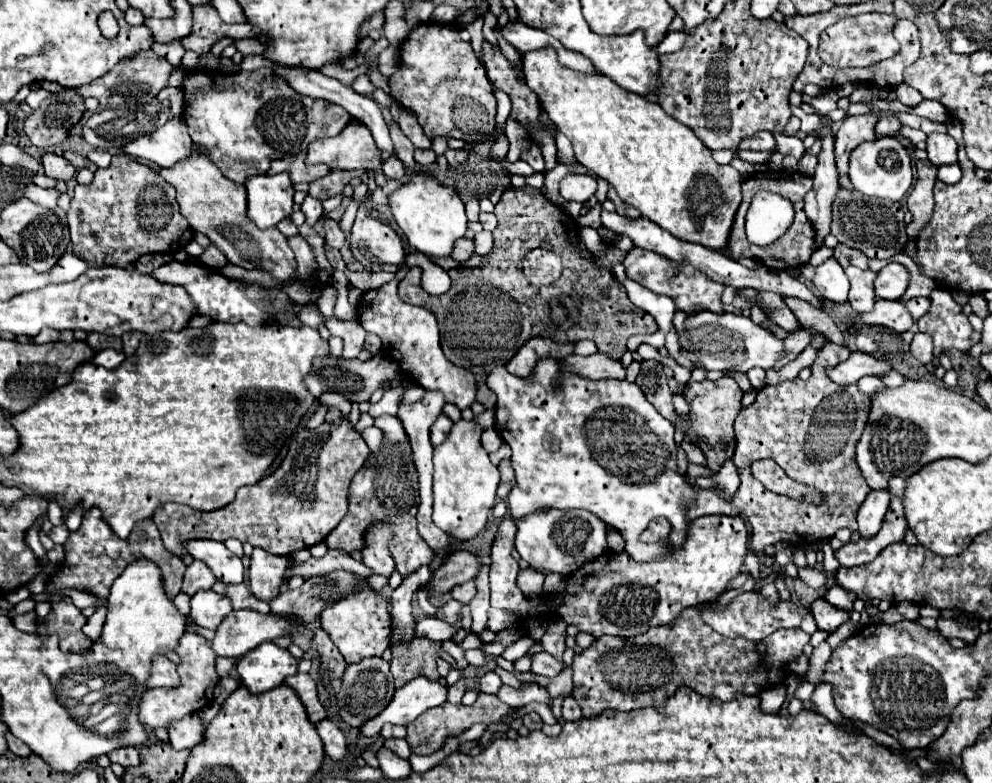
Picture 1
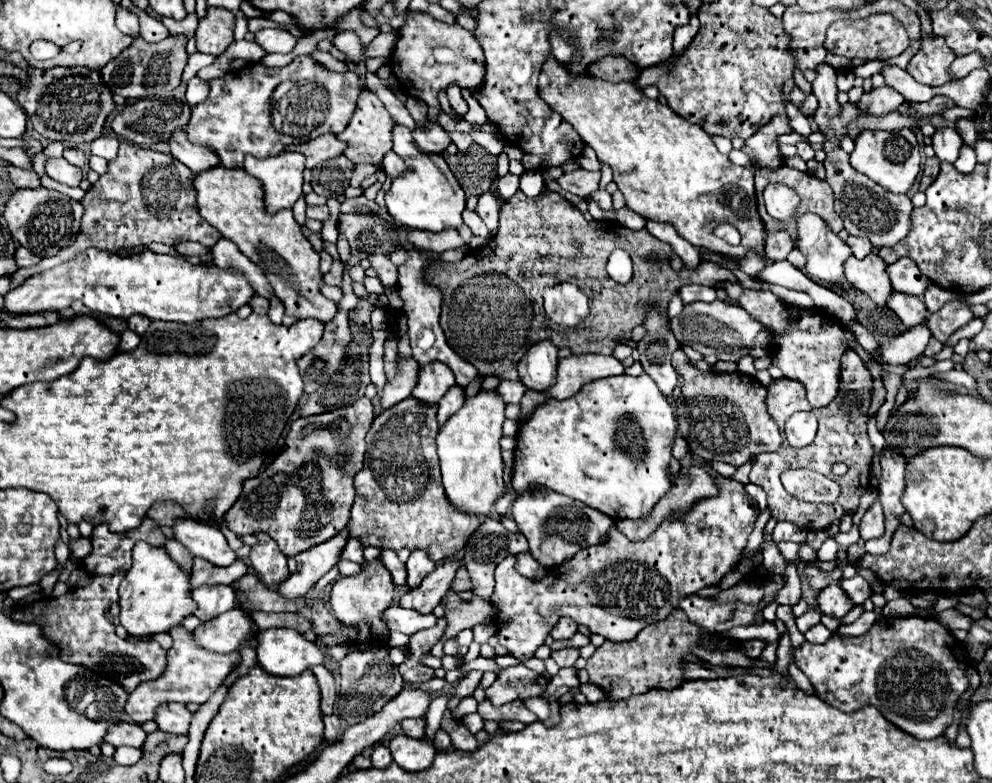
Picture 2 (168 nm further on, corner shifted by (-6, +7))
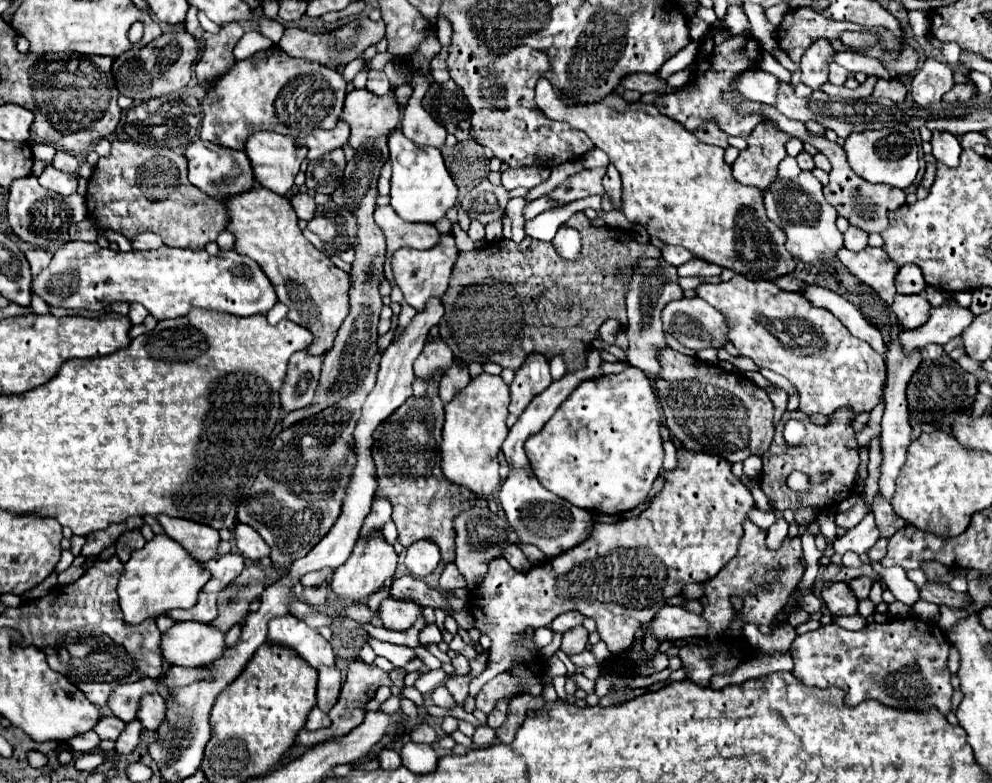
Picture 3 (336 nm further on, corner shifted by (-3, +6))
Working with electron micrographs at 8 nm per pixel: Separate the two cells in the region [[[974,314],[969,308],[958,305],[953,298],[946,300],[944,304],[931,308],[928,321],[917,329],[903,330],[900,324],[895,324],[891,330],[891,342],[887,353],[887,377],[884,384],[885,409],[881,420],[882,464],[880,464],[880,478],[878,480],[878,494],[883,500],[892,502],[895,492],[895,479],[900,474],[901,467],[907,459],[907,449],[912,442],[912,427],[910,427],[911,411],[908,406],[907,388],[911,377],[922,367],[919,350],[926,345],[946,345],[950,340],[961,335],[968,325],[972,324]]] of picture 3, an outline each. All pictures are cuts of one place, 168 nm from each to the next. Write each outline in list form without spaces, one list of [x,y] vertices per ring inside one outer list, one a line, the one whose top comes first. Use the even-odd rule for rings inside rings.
[[[953,298],[944,304],[931,308],[928,321],[917,329],[902,330],[897,334],[897,344],[901,352],[911,356],[926,345],[946,345],[961,335],[972,324],[974,314],[969,308],[958,305]]]
[[[895,324],[891,330],[891,342],[889,343],[889,351],[887,353],[887,377],[884,384],[885,392],[885,409],[881,420],[881,432],[879,434],[881,440],[882,464],[880,464],[880,478],[878,480],[878,494],[883,500],[892,502],[895,492],[895,479],[900,474],[901,467],[907,459],[907,449],[912,442],[912,427],[910,427],[911,411],[908,406],[907,388],[911,382],[911,377],[915,372],[920,371],[922,367],[921,356],[919,350],[911,354],[905,355],[901,352],[901,348],[897,344],[897,334],[902,332],[900,324]]]

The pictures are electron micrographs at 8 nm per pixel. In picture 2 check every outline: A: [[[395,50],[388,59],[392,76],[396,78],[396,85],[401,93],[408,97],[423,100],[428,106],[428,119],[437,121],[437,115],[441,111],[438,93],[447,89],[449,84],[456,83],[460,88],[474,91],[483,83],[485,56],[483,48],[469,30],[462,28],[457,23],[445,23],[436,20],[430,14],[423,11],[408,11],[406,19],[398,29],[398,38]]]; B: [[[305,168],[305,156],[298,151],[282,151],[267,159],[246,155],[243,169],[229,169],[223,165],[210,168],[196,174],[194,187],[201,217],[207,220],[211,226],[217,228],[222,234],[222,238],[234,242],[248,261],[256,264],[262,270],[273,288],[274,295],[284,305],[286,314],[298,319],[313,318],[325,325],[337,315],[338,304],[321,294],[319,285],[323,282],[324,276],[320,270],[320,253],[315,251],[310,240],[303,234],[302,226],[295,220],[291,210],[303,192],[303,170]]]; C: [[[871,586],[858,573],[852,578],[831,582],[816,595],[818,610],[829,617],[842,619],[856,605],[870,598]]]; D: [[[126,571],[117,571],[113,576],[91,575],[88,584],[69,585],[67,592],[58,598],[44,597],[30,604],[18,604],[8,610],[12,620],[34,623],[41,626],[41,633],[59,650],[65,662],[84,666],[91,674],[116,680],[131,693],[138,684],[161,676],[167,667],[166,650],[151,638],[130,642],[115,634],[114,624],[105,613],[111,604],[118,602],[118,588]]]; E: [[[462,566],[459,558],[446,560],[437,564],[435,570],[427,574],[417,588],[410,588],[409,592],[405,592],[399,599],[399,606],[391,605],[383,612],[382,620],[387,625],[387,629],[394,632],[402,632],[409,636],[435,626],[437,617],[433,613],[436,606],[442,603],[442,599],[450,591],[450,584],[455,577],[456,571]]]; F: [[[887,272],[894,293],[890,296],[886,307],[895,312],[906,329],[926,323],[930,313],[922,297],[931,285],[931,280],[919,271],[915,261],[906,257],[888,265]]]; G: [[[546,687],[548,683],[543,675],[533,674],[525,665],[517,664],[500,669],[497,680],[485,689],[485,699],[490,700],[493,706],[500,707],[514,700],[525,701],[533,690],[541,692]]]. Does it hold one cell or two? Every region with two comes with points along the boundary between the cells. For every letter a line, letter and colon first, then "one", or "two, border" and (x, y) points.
A: one
B: two, border (243, 169), (261, 184), (263, 203), (267, 211), (272, 213), (278, 209), (290, 209)
C: two, border (840, 582), (840, 587), (855, 605)
D: one
E: two, border (399, 606), (414, 609), (420, 613), (431, 613)
F: two, border (894, 292), (900, 291), (904, 294), (921, 297)
G: one

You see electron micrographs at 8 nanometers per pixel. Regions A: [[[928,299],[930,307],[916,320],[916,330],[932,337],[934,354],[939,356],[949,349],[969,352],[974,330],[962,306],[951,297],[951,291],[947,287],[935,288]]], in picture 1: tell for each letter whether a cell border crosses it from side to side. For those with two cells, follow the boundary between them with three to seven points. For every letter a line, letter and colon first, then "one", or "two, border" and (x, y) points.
A: one

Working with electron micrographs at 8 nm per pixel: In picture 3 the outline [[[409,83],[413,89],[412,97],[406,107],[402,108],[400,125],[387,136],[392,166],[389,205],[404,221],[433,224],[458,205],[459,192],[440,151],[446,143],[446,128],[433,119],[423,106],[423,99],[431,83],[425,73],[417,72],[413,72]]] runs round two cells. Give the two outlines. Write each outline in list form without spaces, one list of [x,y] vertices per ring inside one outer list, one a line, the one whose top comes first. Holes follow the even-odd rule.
[[[413,72],[409,83],[412,85],[413,93],[406,107],[402,108],[399,129],[416,145],[440,150],[445,146],[448,133],[423,106],[423,99],[431,83],[425,73],[417,72]]]
[[[396,126],[387,136],[389,160],[392,166],[390,204],[404,221],[433,224],[458,205],[458,188],[448,173],[442,152],[434,147],[419,146]]]

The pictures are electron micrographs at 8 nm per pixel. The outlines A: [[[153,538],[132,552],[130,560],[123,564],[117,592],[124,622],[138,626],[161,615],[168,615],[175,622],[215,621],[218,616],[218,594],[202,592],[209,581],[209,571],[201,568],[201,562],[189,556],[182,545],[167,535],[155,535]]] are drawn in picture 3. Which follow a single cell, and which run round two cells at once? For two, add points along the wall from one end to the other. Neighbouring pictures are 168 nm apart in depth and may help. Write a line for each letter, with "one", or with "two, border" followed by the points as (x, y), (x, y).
A: two, border (201, 591), (190, 608), (174, 608), (166, 614)

